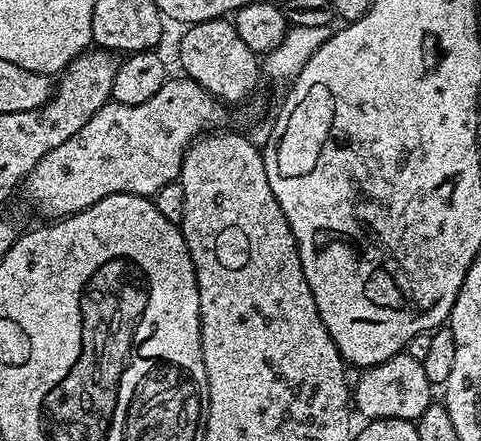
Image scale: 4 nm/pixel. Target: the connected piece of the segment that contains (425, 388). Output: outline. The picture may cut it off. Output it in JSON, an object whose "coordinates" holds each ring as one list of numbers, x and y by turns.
{"coordinates":[[409,353,393,355,388,361,367,367,352,387,352,407,363,415,363,420,376,419,408,419,417,421,428,409,435,398,435,388,428,381,428,373,424,373,421,359]]}

